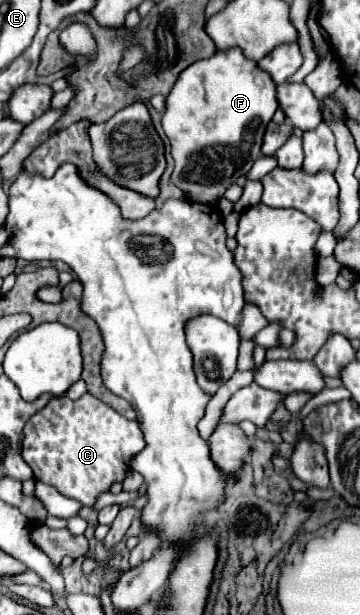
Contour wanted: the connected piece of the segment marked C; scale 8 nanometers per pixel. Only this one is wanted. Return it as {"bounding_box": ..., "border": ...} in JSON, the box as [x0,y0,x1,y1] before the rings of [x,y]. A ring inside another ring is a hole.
{"bounding_box":[22,394,146,506],"border":[[[84,394],[78,400],[62,396],[52,398],[46,408],[26,422],[22,458],[32,468],[36,480],[54,486],[66,498],[94,506],[102,492],[126,478],[130,460],[144,446],[146,442],[136,420],[122,418],[122,414],[92,394]]]}

